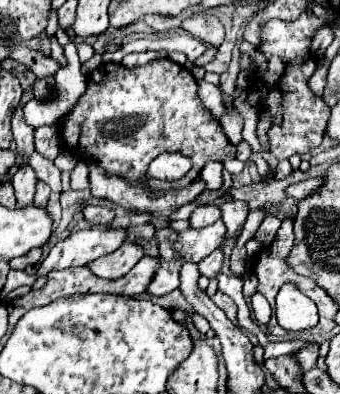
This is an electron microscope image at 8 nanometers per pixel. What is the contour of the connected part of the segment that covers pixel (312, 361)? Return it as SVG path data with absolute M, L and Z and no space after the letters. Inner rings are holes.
M309 342L309 346L305 346L305 348L301 348L299 352L295 352L293 358L297 360L301 372L305 374L307 370L315 368L315 364L317 364L317 358L319 358L319 344L317 344L317 342Z

